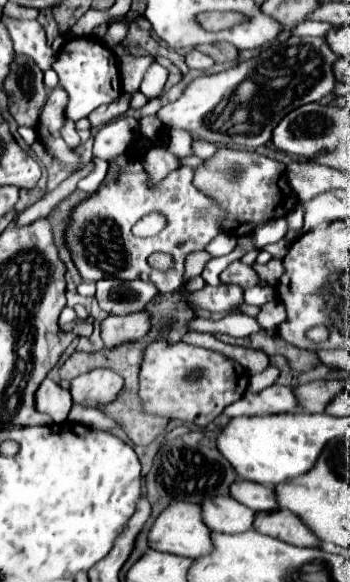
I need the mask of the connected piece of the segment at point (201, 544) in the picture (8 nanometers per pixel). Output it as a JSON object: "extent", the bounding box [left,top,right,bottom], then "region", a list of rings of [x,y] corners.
{"extent":[147,501,211,559],"region":[[[177,501],[177,503],[171,503],[169,507],[165,507],[159,513],[159,517],[153,521],[153,525],[147,533],[147,545],[157,551],[195,559],[195,557],[207,555],[211,551],[211,537],[209,535],[211,535],[209,527],[205,527],[205,523],[201,521],[201,509],[193,503]]]}

